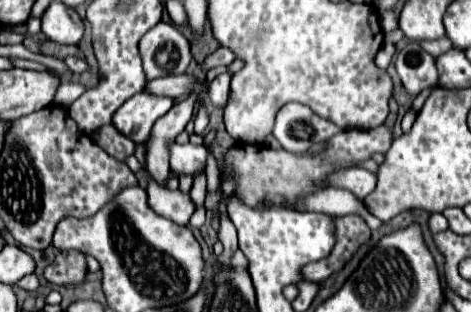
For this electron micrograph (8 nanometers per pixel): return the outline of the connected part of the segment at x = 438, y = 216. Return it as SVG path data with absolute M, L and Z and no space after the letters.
M432 213L432 215L430 215L430 219L428 219L428 227L430 227L430 233L446 231L446 229L448 229L446 217L444 217L442 213Z

